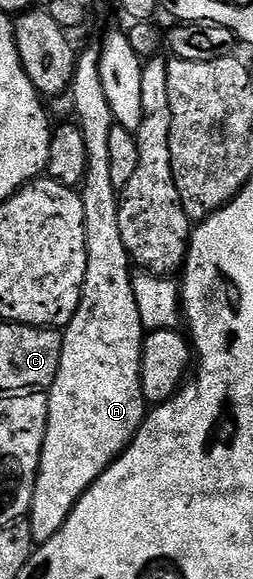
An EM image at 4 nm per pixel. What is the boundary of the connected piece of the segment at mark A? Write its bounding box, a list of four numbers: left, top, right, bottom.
[26,46,146,544]

